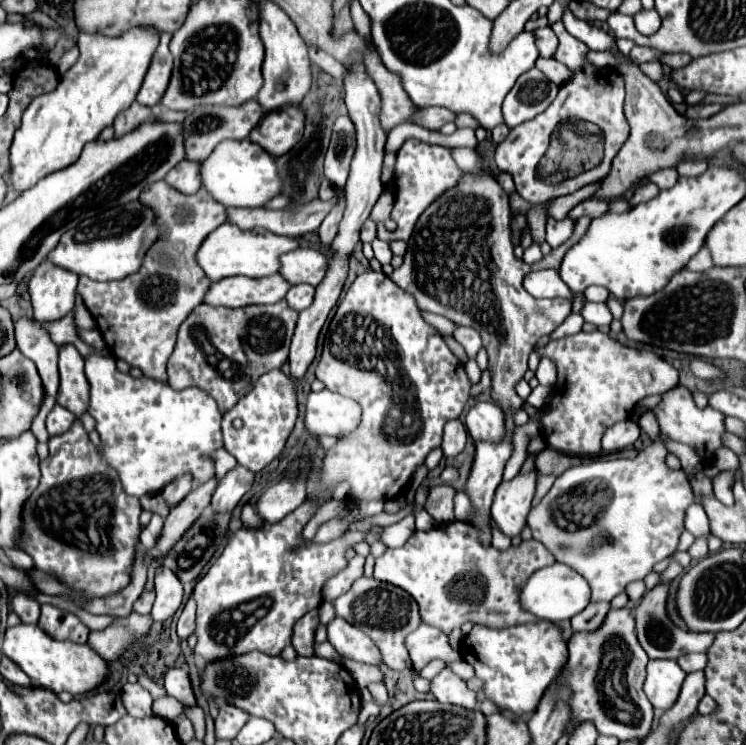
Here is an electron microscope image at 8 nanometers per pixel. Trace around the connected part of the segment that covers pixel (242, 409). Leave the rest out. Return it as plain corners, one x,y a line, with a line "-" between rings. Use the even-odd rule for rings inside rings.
278,369
262,375
254,389
238,401
236,407
232,407
222,421
222,433
224,433
224,447
228,453
232,453
240,465
252,469
254,473
264,469
270,461
274,461
290,437
294,423
298,419
298,401
294,383
-
234,419
242,419
242,427
236,429
232,425

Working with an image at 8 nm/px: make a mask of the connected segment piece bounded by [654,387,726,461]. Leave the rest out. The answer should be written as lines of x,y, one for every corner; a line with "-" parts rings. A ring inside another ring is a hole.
674,387
670,391
666,391
662,395
662,401
654,407
654,415
658,419
658,425
660,425
660,431
674,439
674,441
682,441
686,445
690,445
698,457
702,461
710,461
716,453
718,447
722,447
722,433
726,431
724,429
724,415
712,407
706,407
706,409
700,409
694,399
692,399
692,393
686,389
686,387

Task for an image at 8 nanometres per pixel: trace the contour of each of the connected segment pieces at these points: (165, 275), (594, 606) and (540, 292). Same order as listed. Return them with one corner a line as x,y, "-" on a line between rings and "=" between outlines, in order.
164,181
144,189
140,203
154,211
156,227
160,231
160,237
144,255
142,267
124,279
108,283
80,277
76,291
116,359
126,361
130,367
138,367
144,377
168,381
166,363
174,351
178,327
192,309
204,301
204,291
208,291
210,285
204,271
196,265
194,253
208,233
228,221
228,215
226,207
212,201
204,189
194,195
184,195
176,193
176,189
168,189
=
592,601
582,613
572,617
572,633
594,633
604,623
608,611
610,611
610,603
=
530,271
524,279
524,287
534,297
574,297
568,285
564,285
564,281
560,279
558,271

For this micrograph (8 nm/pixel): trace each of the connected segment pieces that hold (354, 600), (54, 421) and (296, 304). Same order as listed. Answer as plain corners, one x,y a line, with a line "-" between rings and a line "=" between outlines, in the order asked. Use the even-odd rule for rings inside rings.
360,577
354,581
350,591
346,591
334,601
334,607
336,607
338,617
346,619
348,623
356,625
360,631
372,637
372,641
382,651
384,665
392,669
404,669
410,665
410,655
404,645
404,639
422,623
418,615
418,603
412,599
412,595
408,595
404,589
396,585
=
56,405
48,413
48,417
46,417
46,427
48,427
50,435
62,435
62,433
66,433
72,423
74,423
74,415
68,409
60,407
60,405
=
300,283
300,285
292,285
292,289
286,295
286,301
292,309
302,311
308,305
312,305
312,297
314,297
314,287
306,285
306,283

